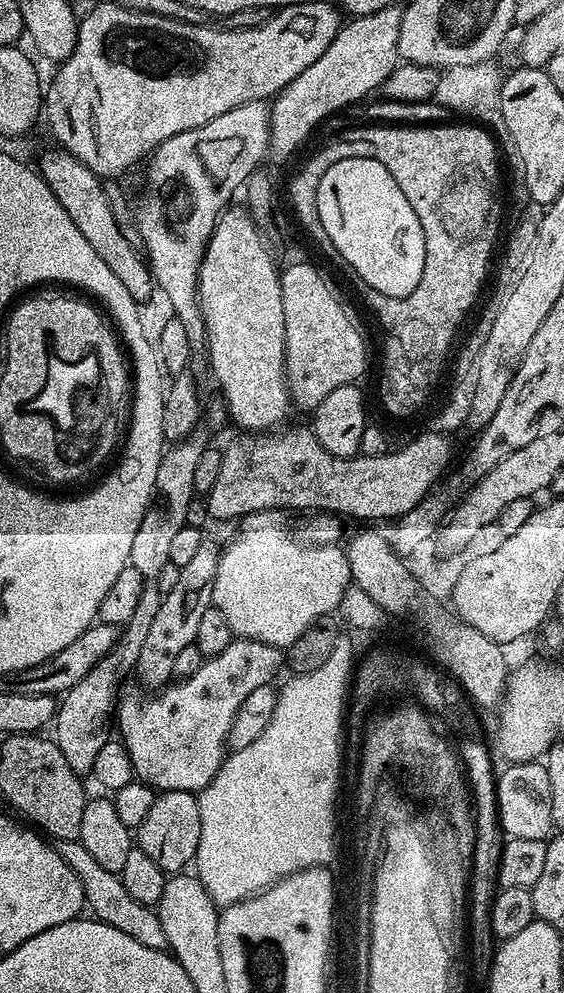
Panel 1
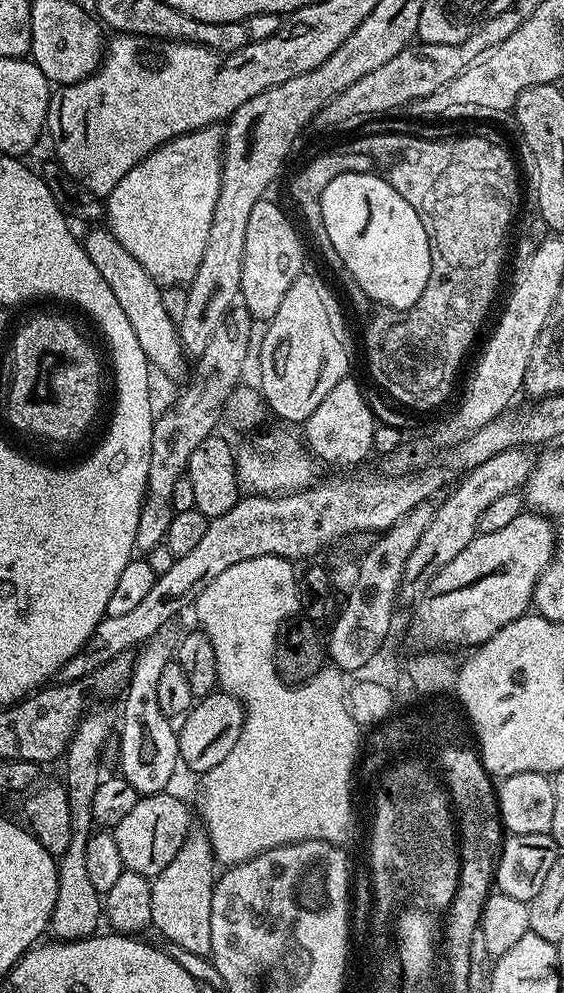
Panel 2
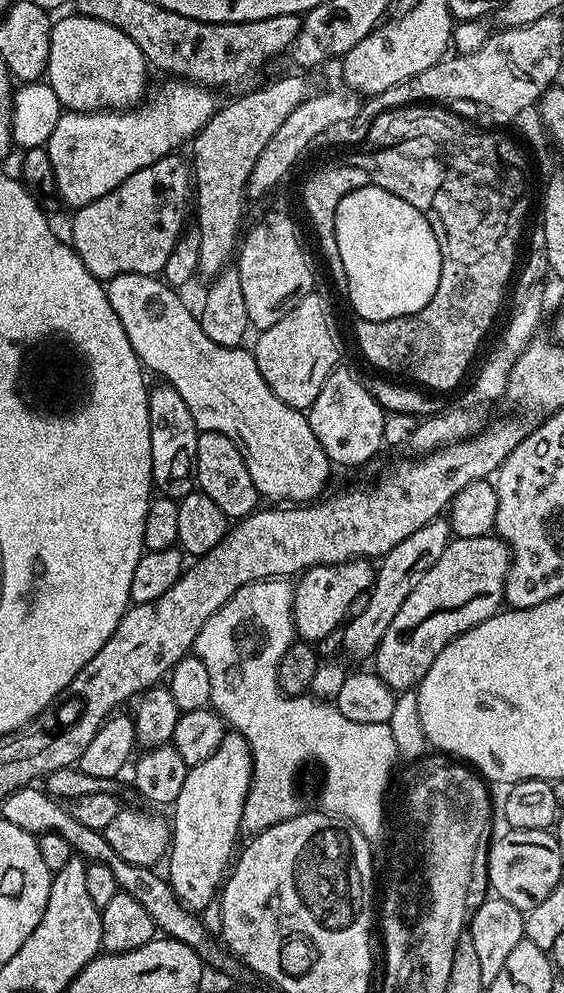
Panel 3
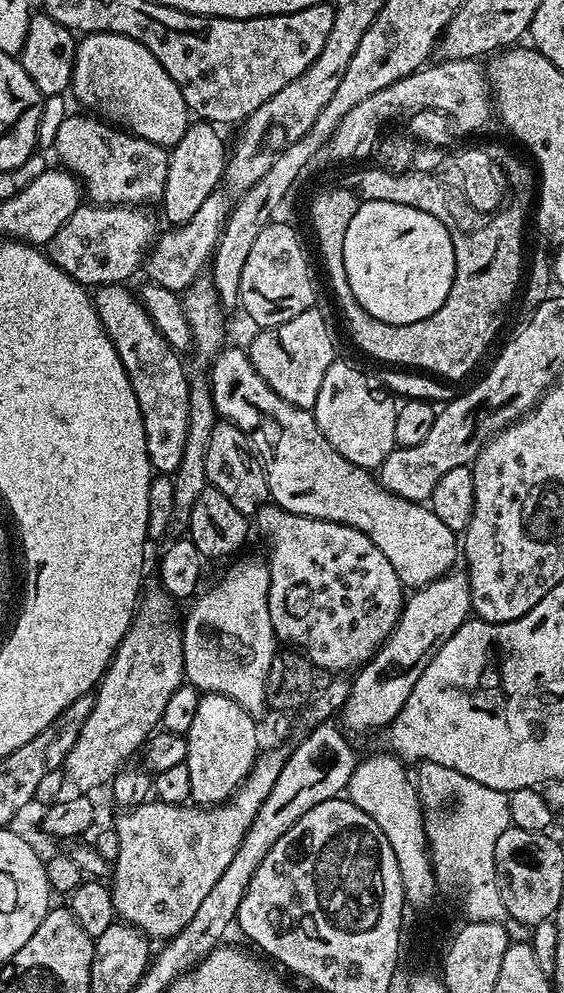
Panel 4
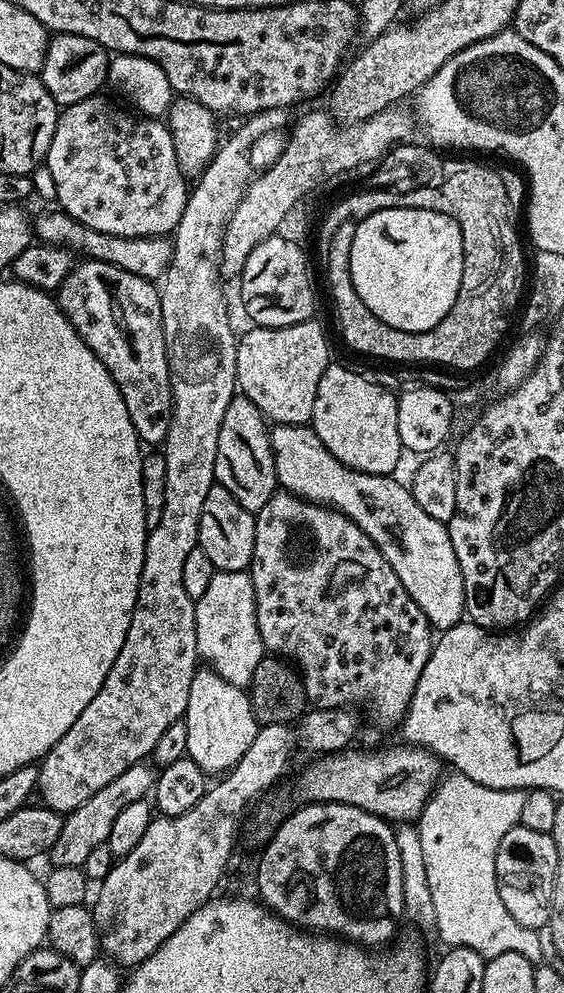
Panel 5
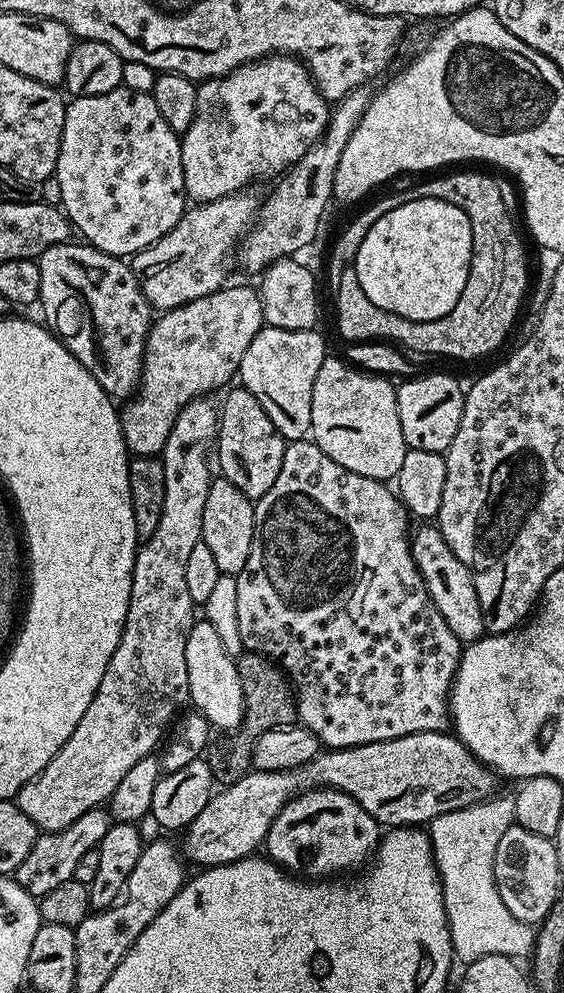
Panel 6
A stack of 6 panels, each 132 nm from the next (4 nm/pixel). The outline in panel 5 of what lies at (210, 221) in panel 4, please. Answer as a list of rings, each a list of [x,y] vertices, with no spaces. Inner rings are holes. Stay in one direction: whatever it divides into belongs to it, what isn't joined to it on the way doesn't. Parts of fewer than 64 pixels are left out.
[[[62,210],[46,212],[36,216],[33,221],[35,237],[45,244],[58,245],[73,253],[87,256],[91,260],[104,261],[110,265],[118,265],[122,270],[142,277],[144,280],[157,281],[161,279],[172,260],[173,243],[167,237],[147,236],[146,238],[118,238],[116,235],[102,234],[82,226],[76,220],[70,218]]]

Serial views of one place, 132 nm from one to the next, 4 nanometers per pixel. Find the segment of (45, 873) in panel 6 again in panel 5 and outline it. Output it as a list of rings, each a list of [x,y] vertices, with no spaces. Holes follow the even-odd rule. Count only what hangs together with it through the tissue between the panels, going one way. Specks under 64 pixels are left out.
[[[141,762],[130,766],[130,770],[122,770],[122,774],[118,774],[118,778],[110,782],[110,786],[102,786],[102,790],[94,794],[94,798],[86,798],[82,806],[67,813],[62,822],[62,831],[58,834],[50,853],[51,863],[55,866],[83,868],[89,854],[108,842],[110,826],[114,826],[118,814],[122,814],[122,810],[126,810],[130,802],[145,799],[155,789],[157,775],[157,769],[151,763]]]

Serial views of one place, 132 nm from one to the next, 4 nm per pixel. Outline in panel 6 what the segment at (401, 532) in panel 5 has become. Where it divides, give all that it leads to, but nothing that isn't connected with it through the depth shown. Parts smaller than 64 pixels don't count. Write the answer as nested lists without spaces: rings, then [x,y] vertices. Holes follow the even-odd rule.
[[[420,526],[417,532],[415,529],[410,543],[414,562],[422,574],[434,606],[438,606],[438,614],[446,618],[446,626],[454,630],[454,634],[461,642],[479,640],[485,635],[484,619],[482,606],[478,602],[478,590],[474,590],[472,571],[456,557],[454,550],[450,550],[446,538],[442,538],[439,527]]]

